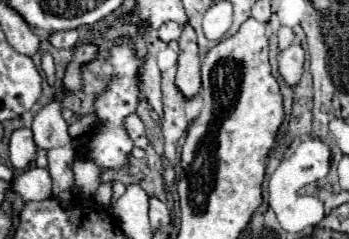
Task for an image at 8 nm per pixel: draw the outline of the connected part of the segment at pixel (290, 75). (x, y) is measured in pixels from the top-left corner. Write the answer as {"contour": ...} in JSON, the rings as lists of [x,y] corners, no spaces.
{"contour":[[[292,44],[286,50],[282,50],[278,56],[278,66],[284,80],[290,86],[296,86],[304,68],[304,48],[300,44]]]}

